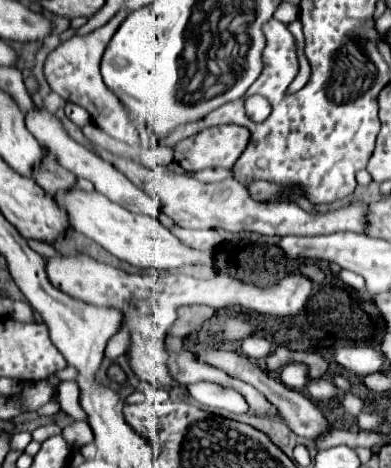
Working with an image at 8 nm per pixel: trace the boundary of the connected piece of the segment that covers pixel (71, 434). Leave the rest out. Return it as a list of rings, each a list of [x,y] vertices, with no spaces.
[[[73,422],[67,428],[63,428],[63,438],[71,444],[73,450],[79,450],[81,446],[93,442],[93,432],[87,422]]]

